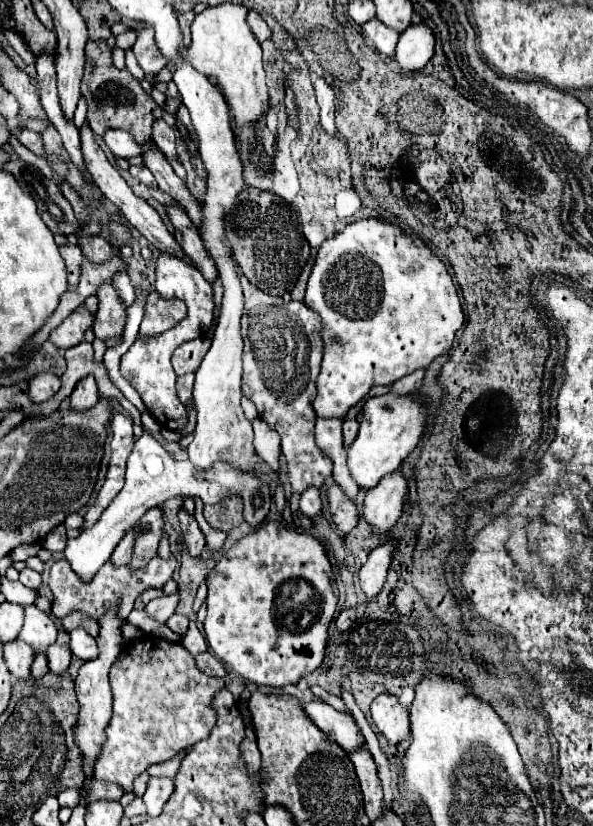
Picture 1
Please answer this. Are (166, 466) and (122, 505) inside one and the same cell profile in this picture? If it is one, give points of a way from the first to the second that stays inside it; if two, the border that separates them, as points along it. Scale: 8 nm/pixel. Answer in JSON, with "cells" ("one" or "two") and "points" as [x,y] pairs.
{"cells":"one","points":[[168,471]]}

